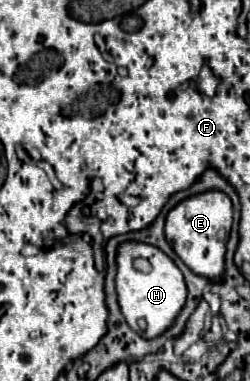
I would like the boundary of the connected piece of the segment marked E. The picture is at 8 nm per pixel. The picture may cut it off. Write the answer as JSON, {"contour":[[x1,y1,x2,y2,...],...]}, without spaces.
{"contour":[[218,189,204,191,192,197,186,197,178,205,174,205,166,215,164,235,170,247,176,251,176,255,196,273,202,277,208,277,212,281,218,281,222,275,224,265,224,253,226,253,226,239,222,237,230,233,232,227,232,203,230,197]]}

